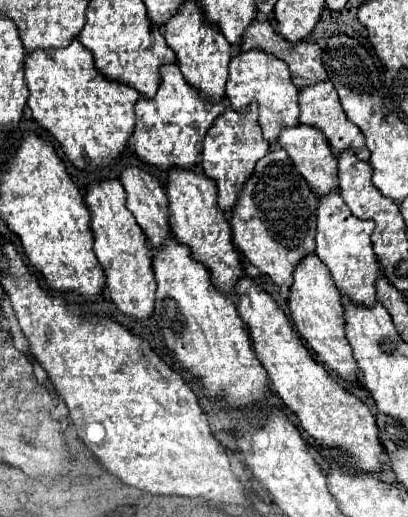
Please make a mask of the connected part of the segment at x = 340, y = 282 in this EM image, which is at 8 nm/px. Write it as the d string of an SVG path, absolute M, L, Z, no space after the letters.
M329 193L329 197L319 199L319 209L317 209L317 249L315 255L327 265L335 287L345 295L349 301L371 307L377 303L375 299L375 281L381 275L379 273L379 263L373 253L373 243L371 243L371 233L375 225L373 221L363 221L357 219L347 205L343 203L339 193Z

